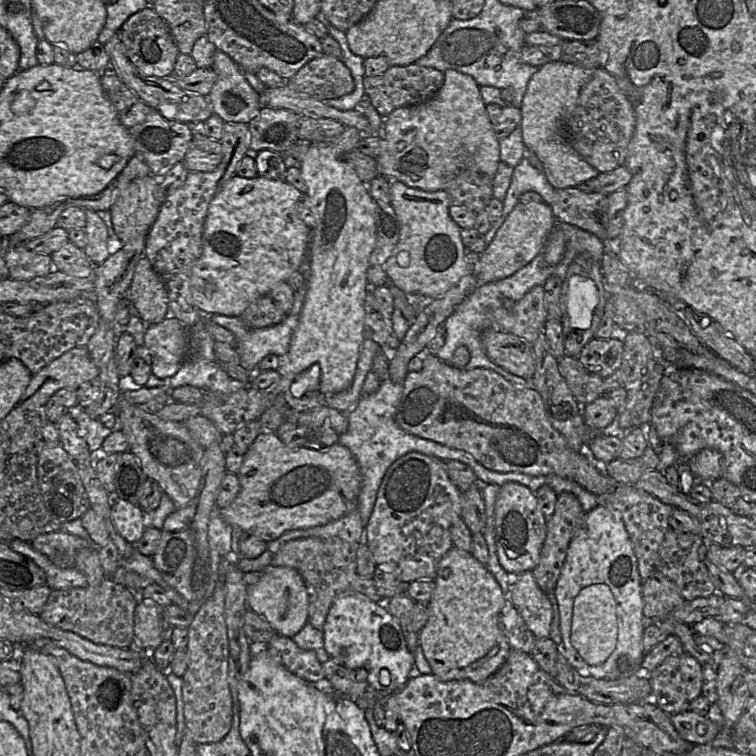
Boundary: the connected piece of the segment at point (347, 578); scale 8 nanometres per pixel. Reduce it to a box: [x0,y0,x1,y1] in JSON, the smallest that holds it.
[272,537,387,631]

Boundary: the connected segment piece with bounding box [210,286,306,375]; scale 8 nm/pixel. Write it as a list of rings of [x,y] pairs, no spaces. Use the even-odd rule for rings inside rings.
[[[304,286],[299,291],[294,292],[294,302],[288,315],[278,324],[263,328],[249,329],[247,328],[240,317],[229,317],[220,314],[210,316],[211,322],[224,327],[232,332],[236,337],[235,349],[240,357],[240,365],[246,369],[251,375],[257,372],[258,363],[268,354],[273,354],[278,357],[283,357],[287,354],[290,348],[290,342],[294,330],[298,325],[299,316],[303,307],[306,296],[306,287]]]

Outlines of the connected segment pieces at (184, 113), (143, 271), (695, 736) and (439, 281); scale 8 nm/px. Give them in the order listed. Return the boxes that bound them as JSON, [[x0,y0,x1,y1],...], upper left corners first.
[[104,30,213,123],[128,257,168,326],[669,709,723,745],[384,180,470,299]]

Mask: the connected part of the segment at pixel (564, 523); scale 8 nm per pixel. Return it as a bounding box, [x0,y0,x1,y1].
[532,492,586,593]

